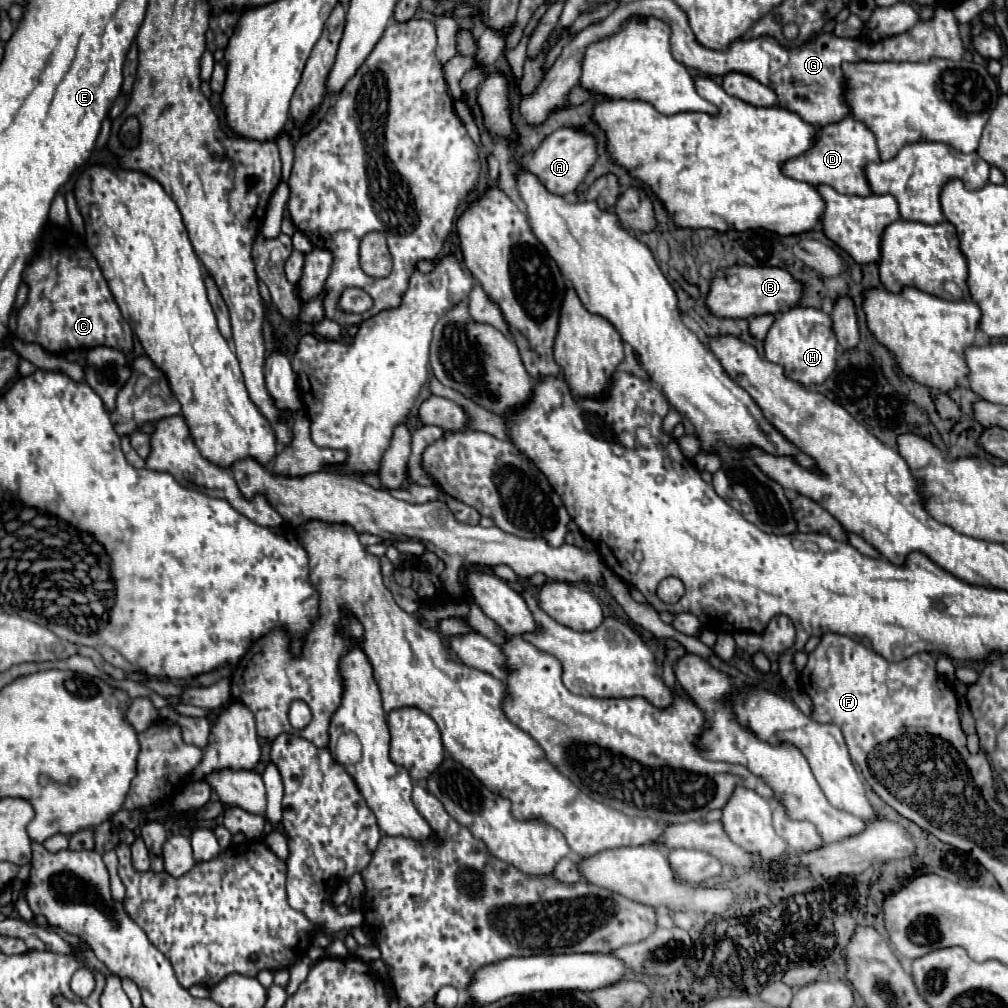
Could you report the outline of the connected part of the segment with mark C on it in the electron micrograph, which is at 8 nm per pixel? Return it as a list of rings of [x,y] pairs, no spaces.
[[[46,223],[38,249],[24,269],[24,283],[28,285],[28,299],[18,313],[16,327],[16,337],[24,343],[38,343],[50,355],[100,345],[124,349],[124,353],[134,351],[134,333],[116,307],[96,259],[72,227]]]

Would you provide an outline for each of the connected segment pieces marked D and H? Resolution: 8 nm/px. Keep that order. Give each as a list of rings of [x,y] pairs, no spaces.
[[[848,117],[840,123],[822,127],[814,147],[808,153],[800,155],[800,159],[788,161],[784,165],[784,173],[792,179],[798,179],[798,181],[804,181],[810,185],[830,185],[838,193],[868,197],[868,195],[872,195],[872,189],[864,175],[864,167],[870,161],[874,161],[874,163],[880,161],[876,137],[862,121]]]
[[[792,307],[778,315],[764,341],[766,359],[782,365],[790,379],[796,379],[806,387],[824,383],[828,379],[836,367],[836,349],[838,341],[832,331],[830,315],[814,307]]]

